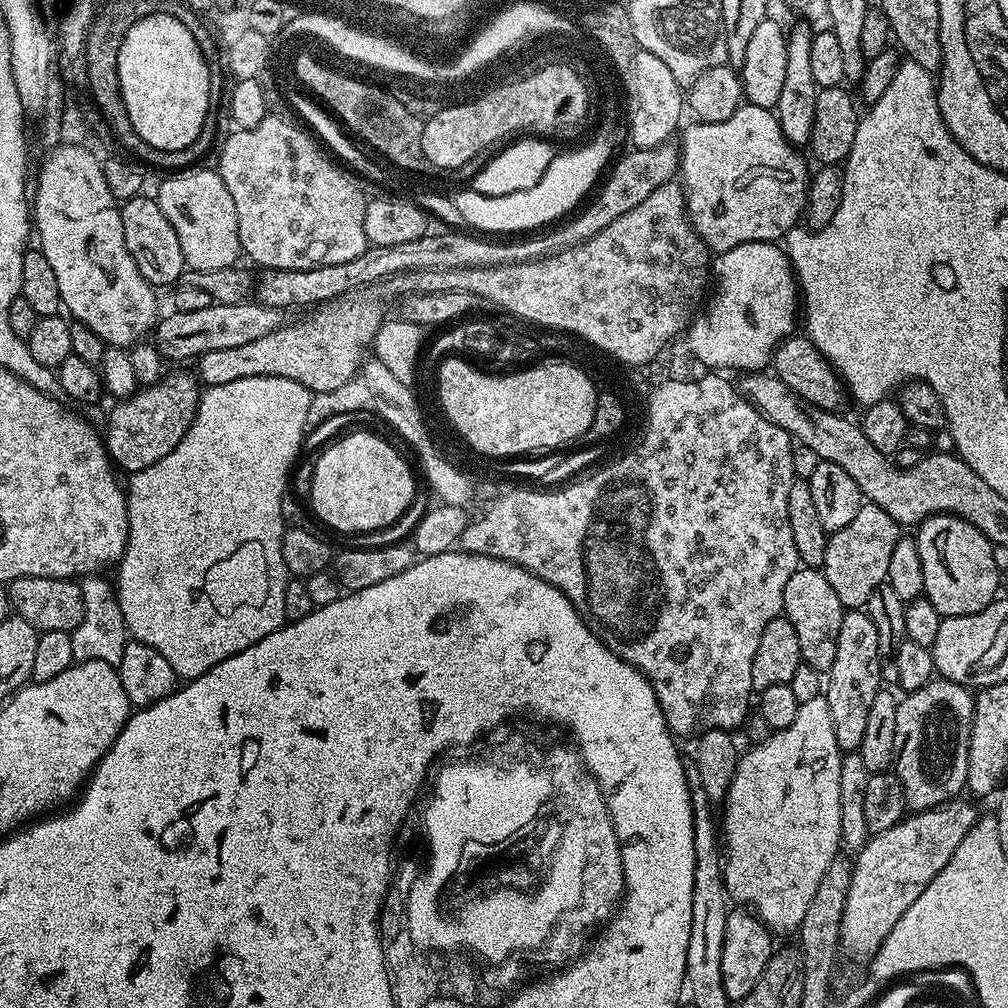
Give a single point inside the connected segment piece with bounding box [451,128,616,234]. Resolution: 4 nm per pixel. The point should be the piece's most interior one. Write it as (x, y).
(571, 175)

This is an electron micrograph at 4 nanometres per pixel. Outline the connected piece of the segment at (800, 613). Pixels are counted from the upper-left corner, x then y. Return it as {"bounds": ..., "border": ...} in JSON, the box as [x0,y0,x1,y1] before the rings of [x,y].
{"bounds":[783,568,846,674],"border":[[[797,568],[794,574],[790,574],[790,582],[786,582],[784,591],[783,615],[788,617],[790,626],[794,626],[798,634],[798,650],[803,663],[814,666],[822,674],[827,674],[834,666],[834,654],[838,654],[838,630],[842,630],[842,618],[846,609],[843,602],[834,594],[834,586],[826,582],[823,571],[819,568]]]}

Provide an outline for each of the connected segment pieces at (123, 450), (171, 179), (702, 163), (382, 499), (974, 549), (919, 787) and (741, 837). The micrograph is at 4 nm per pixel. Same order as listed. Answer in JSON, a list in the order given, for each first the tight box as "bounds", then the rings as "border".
[{"bounds":[102,372,202,474],"border":[[[171,372],[163,375],[156,384],[140,386],[127,399],[113,403],[112,413],[108,416],[108,433],[105,431],[102,439],[105,448],[108,449],[108,455],[117,469],[125,468],[125,473],[131,474],[154,466],[154,462],[166,458],[166,454],[170,454],[170,450],[174,450],[174,446],[178,446],[178,442],[182,442],[186,430],[194,422],[196,407],[200,404],[202,395],[201,385],[195,375],[187,376],[184,372]]]},{"bounds":[154,166,242,270],"border":[[[189,166],[173,171],[154,192],[154,198],[166,214],[170,226],[174,226],[174,234],[178,234],[178,243],[182,245],[182,258],[191,270],[222,270],[231,268],[241,259],[242,249],[238,238],[238,210],[234,210],[234,198],[230,198],[230,190],[226,190],[226,182],[222,182],[219,171],[215,167]]]},{"bounds":[679,103,810,254],"border":[[[741,103],[739,110],[734,114],[730,114],[730,118],[726,118],[726,122],[718,122],[717,124],[701,124],[692,122],[688,129],[685,127],[684,141],[679,141],[680,150],[680,170],[679,179],[682,181],[684,190],[684,200],[688,204],[688,221],[692,223],[692,229],[699,234],[704,240],[704,244],[713,253],[719,254],[730,250],[734,246],[742,246],[746,242],[769,242],[779,241],[781,238],[787,237],[788,232],[796,223],[801,223],[804,210],[808,206],[808,186],[810,183],[810,167],[799,156],[797,149],[789,144],[787,138],[782,134],[782,126],[776,120],[775,111],[771,108],[763,108],[762,106],[754,106],[753,104]]]},{"bounds":[310,430,416,532],"border":[[[368,430],[350,434],[337,444],[331,444],[316,460],[310,503],[317,518],[336,532],[376,532],[379,528],[388,528],[412,504],[416,480],[411,466],[382,437],[372,435],[376,434]]]},{"bounds":[914,516,1000,617],"border":[[[929,516],[919,525],[914,539],[918,546],[918,558],[922,558],[922,578],[924,579],[924,596],[938,610],[941,617],[965,616],[974,614],[997,599],[1000,588],[1000,568],[996,565],[997,549],[970,522],[960,516]]]},{"bounds":[894,678,975,812],"border":[[[933,678],[922,690],[909,692],[900,700],[894,729],[894,771],[904,791],[905,805],[912,812],[937,808],[965,791],[975,705],[969,689],[943,678]]]},{"bounds":[722,695,842,933],"border":[[[820,695],[818,698],[810,698],[800,706],[794,722],[785,728],[777,728],[769,735],[767,740],[761,744],[751,745],[739,757],[736,772],[733,774],[732,784],[729,786],[724,809],[724,824],[722,820],[722,861],[724,889],[727,895],[740,906],[747,906],[758,917],[764,925],[773,933],[792,932],[799,929],[802,917],[806,914],[806,909],[810,906],[810,901],[814,898],[814,893],[818,891],[818,882],[822,882],[822,874],[830,867],[830,862],[834,862],[836,856],[841,855],[842,845],[840,842],[840,831],[842,830],[842,814],[838,807],[838,774],[840,773],[840,757],[842,755],[838,742],[834,738],[834,722],[830,722],[830,706],[827,695]]]}]

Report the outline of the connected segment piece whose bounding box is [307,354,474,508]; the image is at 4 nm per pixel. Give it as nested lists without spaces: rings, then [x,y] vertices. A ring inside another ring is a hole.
[[[374,354],[365,357],[361,361],[360,368],[350,381],[344,383],[336,390],[315,393],[310,402],[310,407],[307,410],[308,427],[318,425],[325,421],[332,414],[352,413],[352,412],[372,412],[384,423],[390,424],[397,432],[410,444],[414,445],[422,458],[422,472],[425,478],[430,482],[431,488],[440,496],[440,500],[445,504],[458,505],[467,507],[468,502],[473,501],[473,481],[462,472],[454,470],[453,466],[442,456],[441,452],[436,448],[433,438],[428,432],[427,426],[422,420],[422,414],[417,404],[418,400],[412,392],[413,387],[409,384],[402,383],[391,373],[381,360]]]

